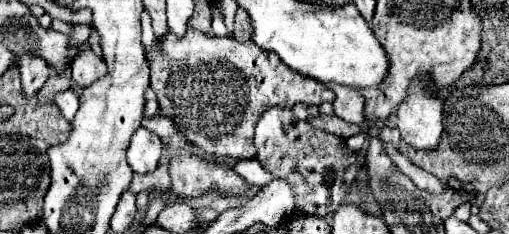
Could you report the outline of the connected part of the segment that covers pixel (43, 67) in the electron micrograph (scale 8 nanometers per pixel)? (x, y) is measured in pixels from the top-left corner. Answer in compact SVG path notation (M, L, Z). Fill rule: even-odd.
M24 54L20 58L18 70L20 70L20 78L22 78L22 94L24 96L32 96L50 76L48 64L40 56L32 56L32 54Z

